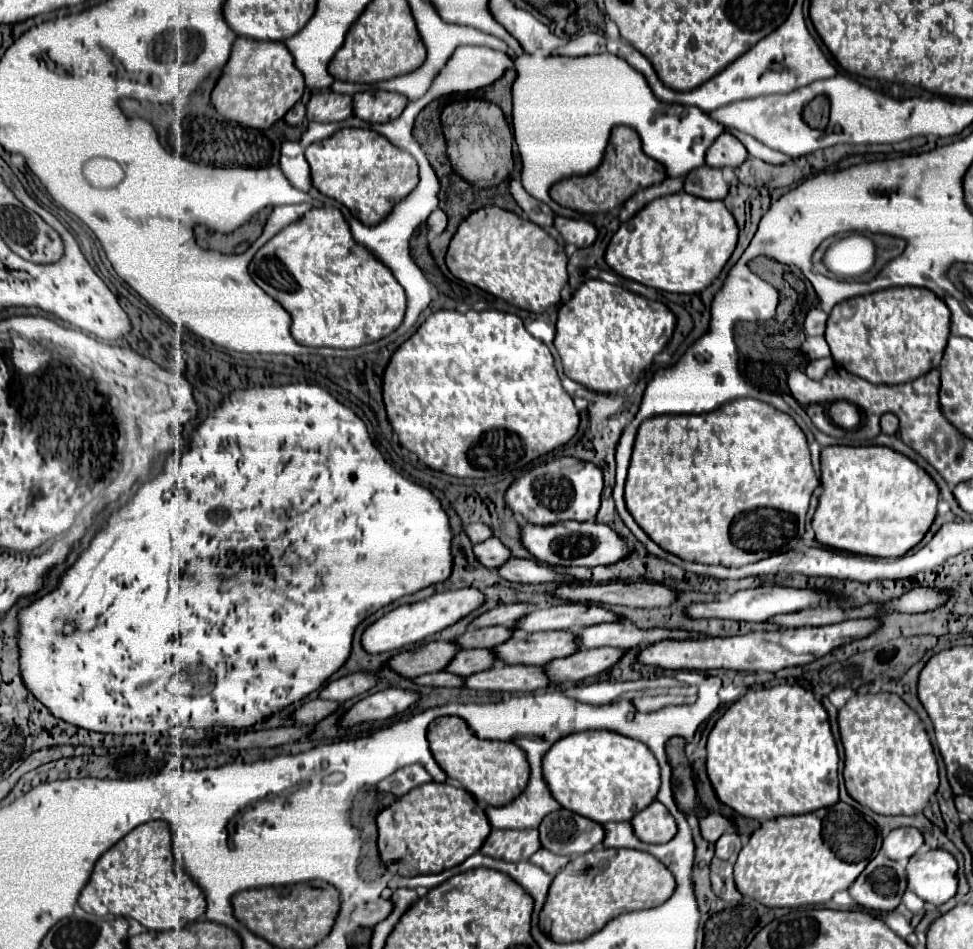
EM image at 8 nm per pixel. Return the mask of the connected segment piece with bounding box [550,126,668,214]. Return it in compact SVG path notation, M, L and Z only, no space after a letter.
M616 126L612 130L604 162L598 166L598 170L586 176L572 176L572 178L560 180L558 184L550 188L550 196L560 206L566 206L580 214L602 214L602 210L610 212L622 206L636 190L664 182L666 178L668 178L666 168L642 152L636 130L626 128L626 126Z

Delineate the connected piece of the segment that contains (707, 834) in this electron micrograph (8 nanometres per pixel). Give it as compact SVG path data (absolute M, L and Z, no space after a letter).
M712 812L712 814L708 814L706 818L700 820L702 836L708 842L716 842L728 828L732 828L732 822L728 818L724 818L722 814L718 814L718 812Z

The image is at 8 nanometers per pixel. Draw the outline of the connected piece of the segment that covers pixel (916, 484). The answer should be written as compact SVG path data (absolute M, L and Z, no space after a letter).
M828 446L820 460L824 492L812 520L820 544L854 554L898 558L930 530L940 488L908 456L888 446Z

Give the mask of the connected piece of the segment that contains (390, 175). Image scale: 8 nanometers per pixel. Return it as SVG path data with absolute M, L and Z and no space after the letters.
M342 128L328 140L310 144L304 156L312 170L312 184L322 194L342 202L362 224L368 226L382 222L398 202L414 192L418 184L418 162L374 130Z

